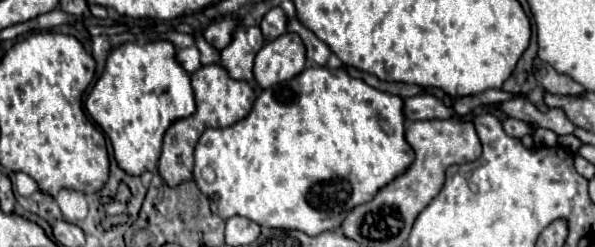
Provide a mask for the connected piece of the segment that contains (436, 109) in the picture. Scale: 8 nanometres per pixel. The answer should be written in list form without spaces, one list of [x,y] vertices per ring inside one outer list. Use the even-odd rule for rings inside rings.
[[[417,95],[417,97],[405,99],[403,115],[409,121],[417,121],[417,119],[447,119],[447,117],[453,115],[453,109],[445,107],[433,95]]]

